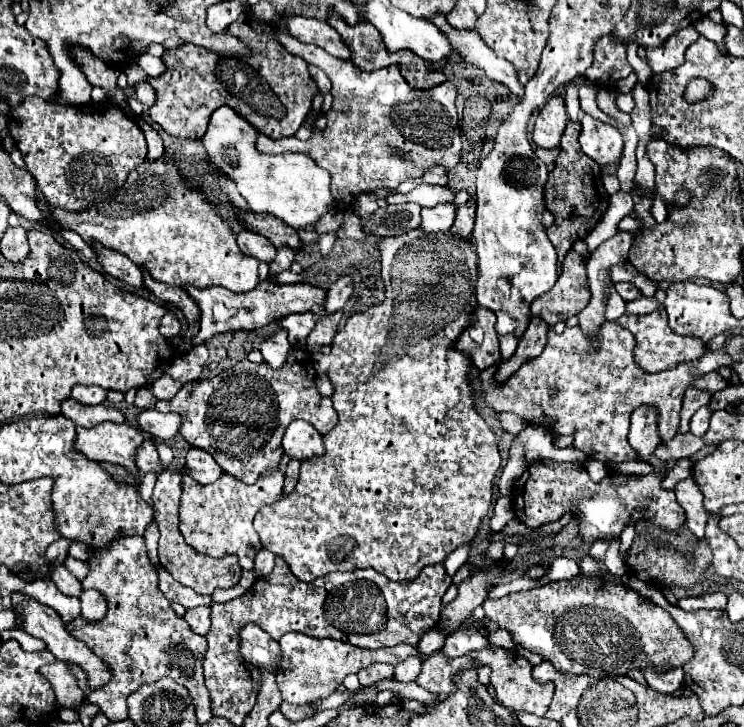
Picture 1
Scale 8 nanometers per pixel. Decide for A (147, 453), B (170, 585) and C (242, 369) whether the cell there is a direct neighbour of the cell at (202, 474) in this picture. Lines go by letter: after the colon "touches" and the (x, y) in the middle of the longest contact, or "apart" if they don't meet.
A: apart
B: apart
C: touches (211, 455)

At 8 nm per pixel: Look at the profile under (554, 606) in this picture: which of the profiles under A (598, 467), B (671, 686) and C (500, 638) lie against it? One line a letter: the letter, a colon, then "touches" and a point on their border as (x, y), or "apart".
A: apart
B: touches (662, 670)
C: touches (511, 635)

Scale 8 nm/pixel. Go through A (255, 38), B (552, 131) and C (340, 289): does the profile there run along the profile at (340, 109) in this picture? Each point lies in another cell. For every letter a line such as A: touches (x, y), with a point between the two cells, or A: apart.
A: touches (287, 50)
B: apart
C: apart

